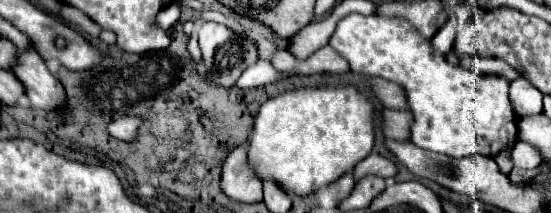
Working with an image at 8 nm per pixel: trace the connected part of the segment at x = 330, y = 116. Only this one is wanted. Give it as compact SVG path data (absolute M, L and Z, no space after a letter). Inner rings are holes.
M353 86L291 90L267 100L259 108L247 140L247 164L261 182L271 180L289 196L309 196L329 186L337 178L353 172L355 164L369 156L373 138L373 104Z

